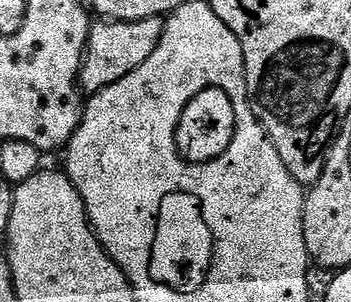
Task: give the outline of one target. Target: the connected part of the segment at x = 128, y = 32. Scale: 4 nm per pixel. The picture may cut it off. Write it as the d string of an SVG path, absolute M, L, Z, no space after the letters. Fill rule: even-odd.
M140 19L139 21L97 21L89 28L89 40L85 46L85 58L81 61L81 71L77 75L80 90L86 96L107 89L107 85L115 85L115 81L123 81L127 73L139 69L163 37L164 22L161 19Z

